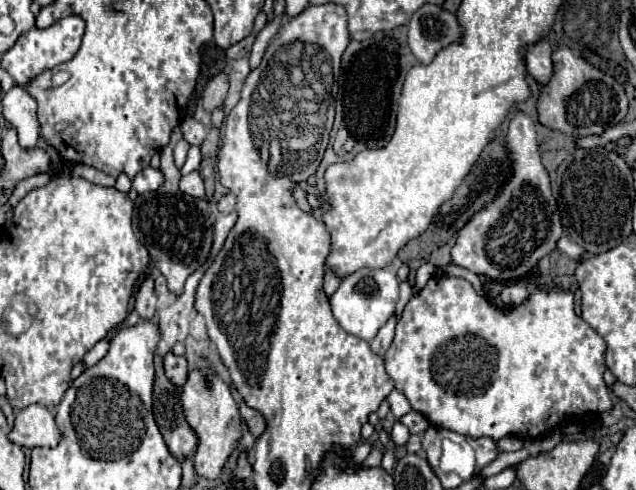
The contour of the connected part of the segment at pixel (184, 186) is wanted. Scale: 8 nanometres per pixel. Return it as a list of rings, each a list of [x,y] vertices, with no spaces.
[[[193,171],[185,177],[181,177],[181,191],[193,197],[203,197],[205,189],[203,189],[203,179],[199,175],[199,171]]]

